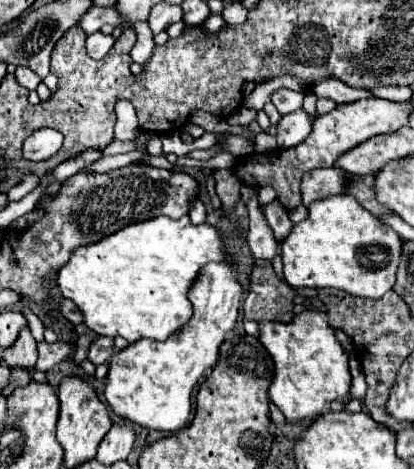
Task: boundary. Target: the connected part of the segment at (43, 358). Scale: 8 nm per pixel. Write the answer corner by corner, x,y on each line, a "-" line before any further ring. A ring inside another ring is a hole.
42,341
40,343
40,371
48,371
54,365
58,365
64,357
68,357
70,353
74,353
74,345
68,345
64,341
58,341
54,345

